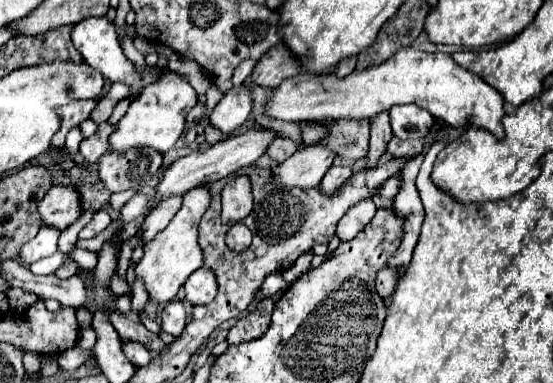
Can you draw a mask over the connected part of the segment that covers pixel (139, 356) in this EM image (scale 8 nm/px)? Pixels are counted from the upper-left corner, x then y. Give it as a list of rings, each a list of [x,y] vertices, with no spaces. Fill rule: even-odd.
[[[125,342],[123,352],[129,358],[129,362],[133,362],[135,366],[145,366],[151,362],[151,352],[139,342]]]

